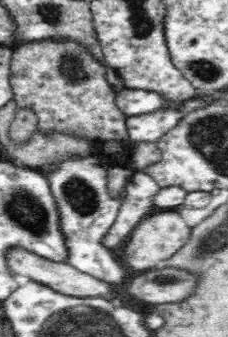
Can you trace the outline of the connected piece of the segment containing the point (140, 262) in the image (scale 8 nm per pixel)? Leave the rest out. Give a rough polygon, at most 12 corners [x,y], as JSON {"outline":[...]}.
{"outline":[[160,210],[134,227],[124,262],[159,268],[187,243],[178,212]]}

